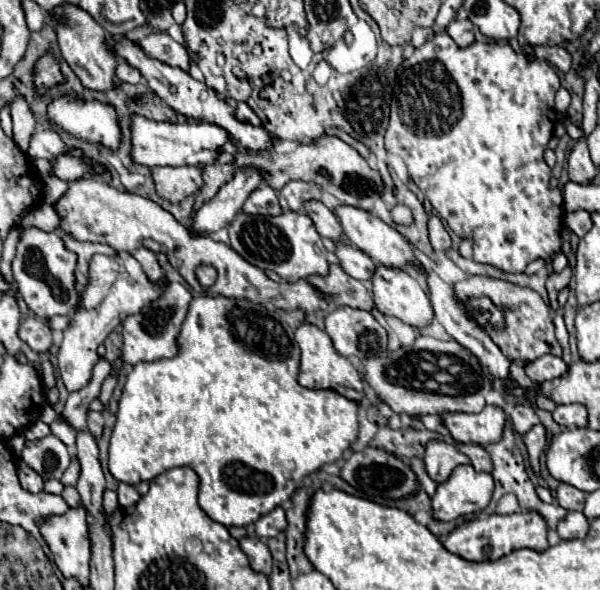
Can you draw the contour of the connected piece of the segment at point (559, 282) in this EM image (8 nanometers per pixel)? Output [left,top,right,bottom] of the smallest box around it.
[546,266,572,311]

